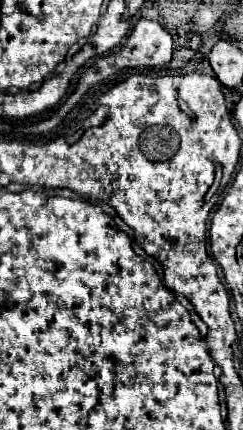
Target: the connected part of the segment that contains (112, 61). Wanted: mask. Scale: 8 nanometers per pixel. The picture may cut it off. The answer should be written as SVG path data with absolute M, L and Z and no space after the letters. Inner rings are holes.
M140 20L126 44L113 54L102 56L96 64L105 76L111 76L123 68L148 68L148 66L164 66L172 60L174 44L172 36L152 20Z

